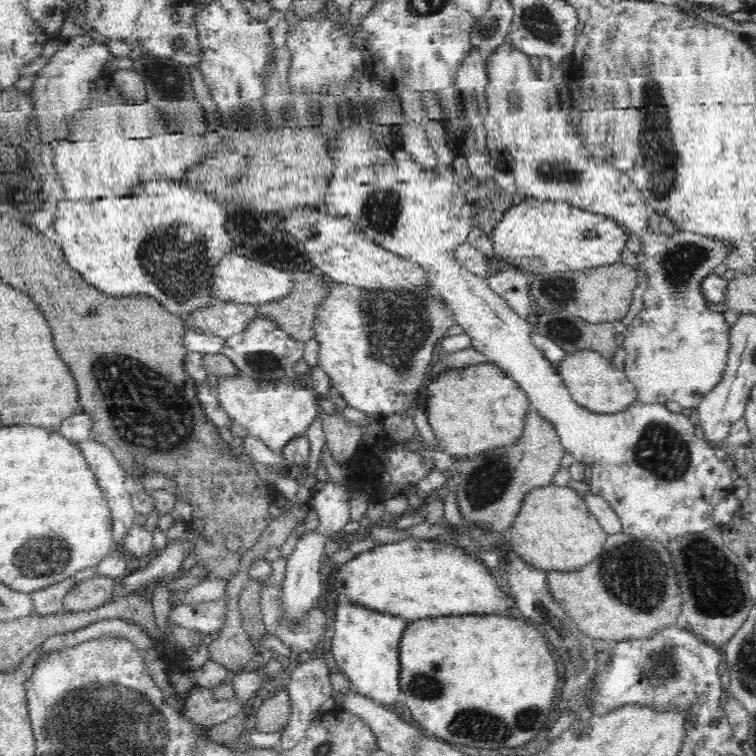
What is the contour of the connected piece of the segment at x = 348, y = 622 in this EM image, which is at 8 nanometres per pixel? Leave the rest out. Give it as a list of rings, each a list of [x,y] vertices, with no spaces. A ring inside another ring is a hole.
[[[343,598],[338,599],[335,613],[334,635],[328,649],[335,657],[338,668],[349,678],[358,695],[370,697],[376,704],[393,707],[402,698],[399,648],[408,620]]]

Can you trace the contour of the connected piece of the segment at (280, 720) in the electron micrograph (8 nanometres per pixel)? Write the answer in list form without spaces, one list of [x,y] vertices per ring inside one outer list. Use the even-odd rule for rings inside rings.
[[[288,688],[276,692],[274,696],[262,698],[257,704],[256,731],[263,733],[278,732],[285,728],[291,715],[291,698]]]

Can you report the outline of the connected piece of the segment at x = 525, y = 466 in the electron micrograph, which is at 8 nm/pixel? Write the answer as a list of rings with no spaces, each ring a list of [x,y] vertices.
[[[530,407],[521,438],[516,443],[456,458],[459,474],[456,491],[461,514],[471,522],[491,528],[498,536],[505,536],[527,494],[532,489],[552,485],[564,452],[566,449],[561,444],[556,427]]]

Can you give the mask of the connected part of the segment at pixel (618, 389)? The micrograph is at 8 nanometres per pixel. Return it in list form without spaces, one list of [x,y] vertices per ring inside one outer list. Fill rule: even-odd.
[[[596,350],[569,351],[564,358],[556,364],[555,370],[574,402],[597,414],[615,414],[616,411],[624,411],[637,401],[636,389],[628,380],[622,367],[617,368],[613,361],[604,358]]]

